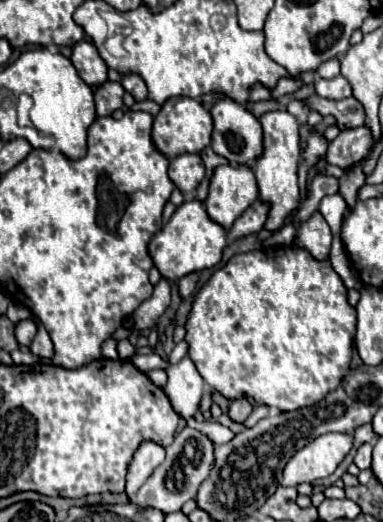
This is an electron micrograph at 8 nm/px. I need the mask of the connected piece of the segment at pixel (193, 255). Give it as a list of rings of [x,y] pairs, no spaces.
[[[191,199],[177,207],[169,223],[161,229],[161,233],[157,233],[157,237],[153,237],[149,251],[159,273],[165,279],[175,281],[181,279],[185,273],[217,265],[221,261],[221,251],[225,245],[227,245],[227,231],[207,215],[205,205],[199,199]]]

